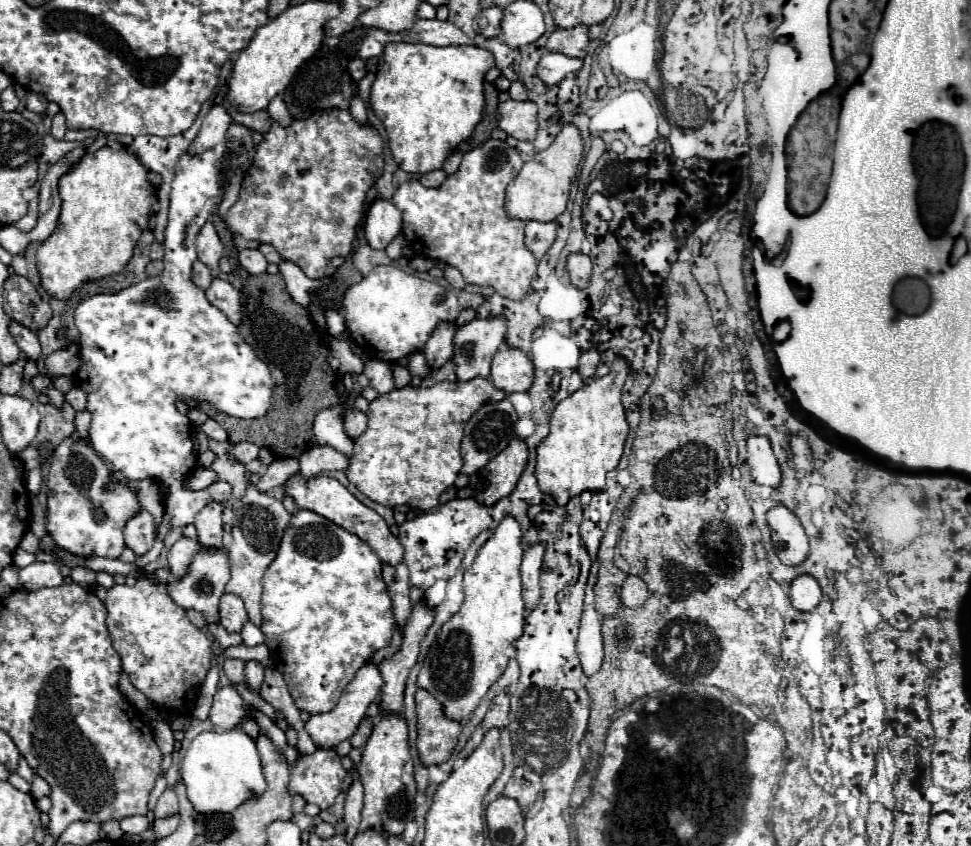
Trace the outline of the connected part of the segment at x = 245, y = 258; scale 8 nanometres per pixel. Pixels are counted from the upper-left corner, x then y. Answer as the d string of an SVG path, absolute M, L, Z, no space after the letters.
M240 250L240 264L250 274L262 274L262 272L266 272L266 266L268 266L268 262L260 250Z

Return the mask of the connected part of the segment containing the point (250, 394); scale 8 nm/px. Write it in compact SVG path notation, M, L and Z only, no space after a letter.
M208 150L200 156L182 156L170 192L168 226L164 230L164 270L158 276L150 276L120 292L88 296L74 310L74 322L80 330L80 368L74 374L74 384L88 396L86 410L92 414L90 444L106 464L120 470L126 478L156 478L164 496L164 514L170 516L170 528L192 524L194 516L204 506L212 502L224 504L232 496L232 486L224 480L218 480L204 490L186 490L186 480L198 466L198 458L190 438L194 424L176 410L176 402L188 398L196 402L204 400L220 412L228 412L228 416L250 420L266 414L274 386L268 366L256 356L246 340L242 340L238 328L206 300L204 290L192 282L192 264L196 260L194 240L222 198L222 164L218 164L214 152Z

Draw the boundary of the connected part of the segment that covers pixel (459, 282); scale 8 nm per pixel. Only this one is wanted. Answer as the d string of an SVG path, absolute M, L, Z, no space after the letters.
M446 266L446 270L444 270L444 278L446 278L454 288L458 288L458 290L462 290L462 288L466 286L466 280L462 278L462 274L460 274L454 266Z

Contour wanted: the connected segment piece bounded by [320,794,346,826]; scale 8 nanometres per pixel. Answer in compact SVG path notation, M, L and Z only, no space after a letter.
M340 794L338 798L336 798L336 802L330 806L330 808L326 808L326 810L322 810L320 812L320 816L322 816L322 820L324 822L328 822L328 824L338 824L340 820L342 820L342 808L344 808L344 800L346 800L346 794Z

